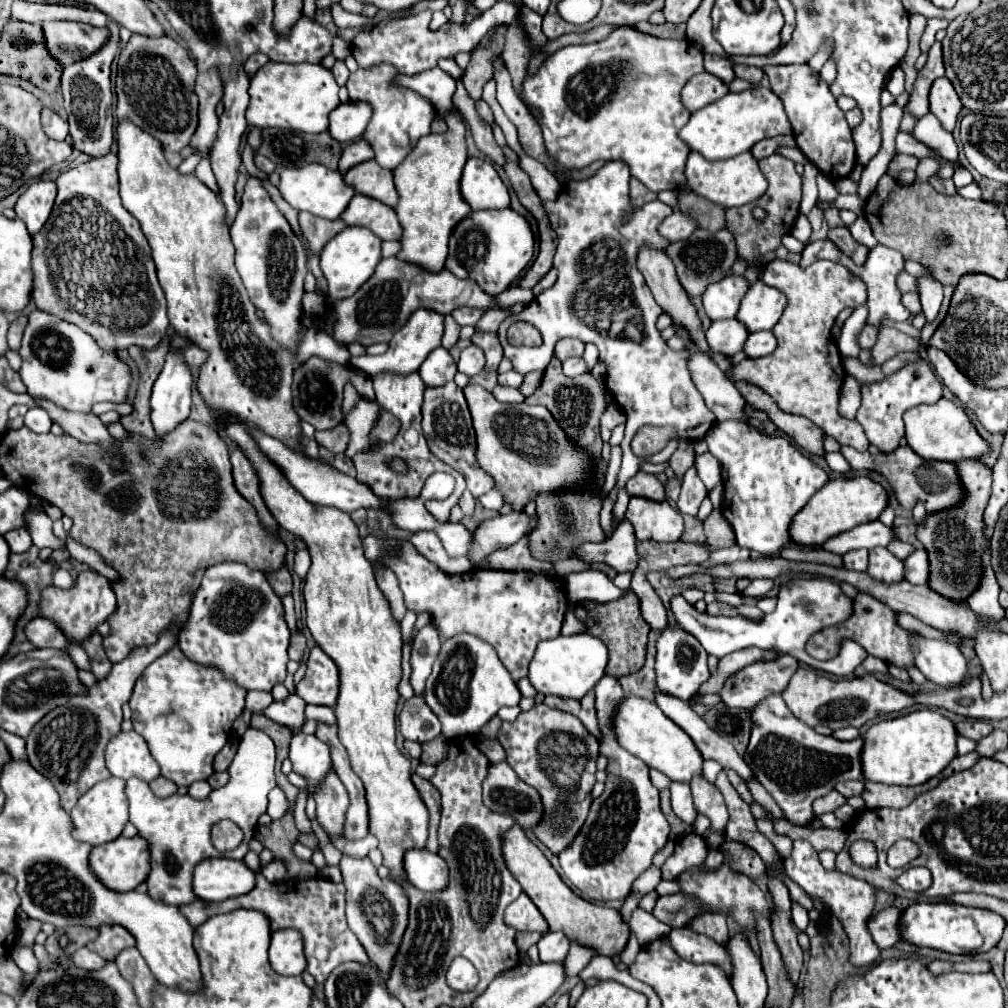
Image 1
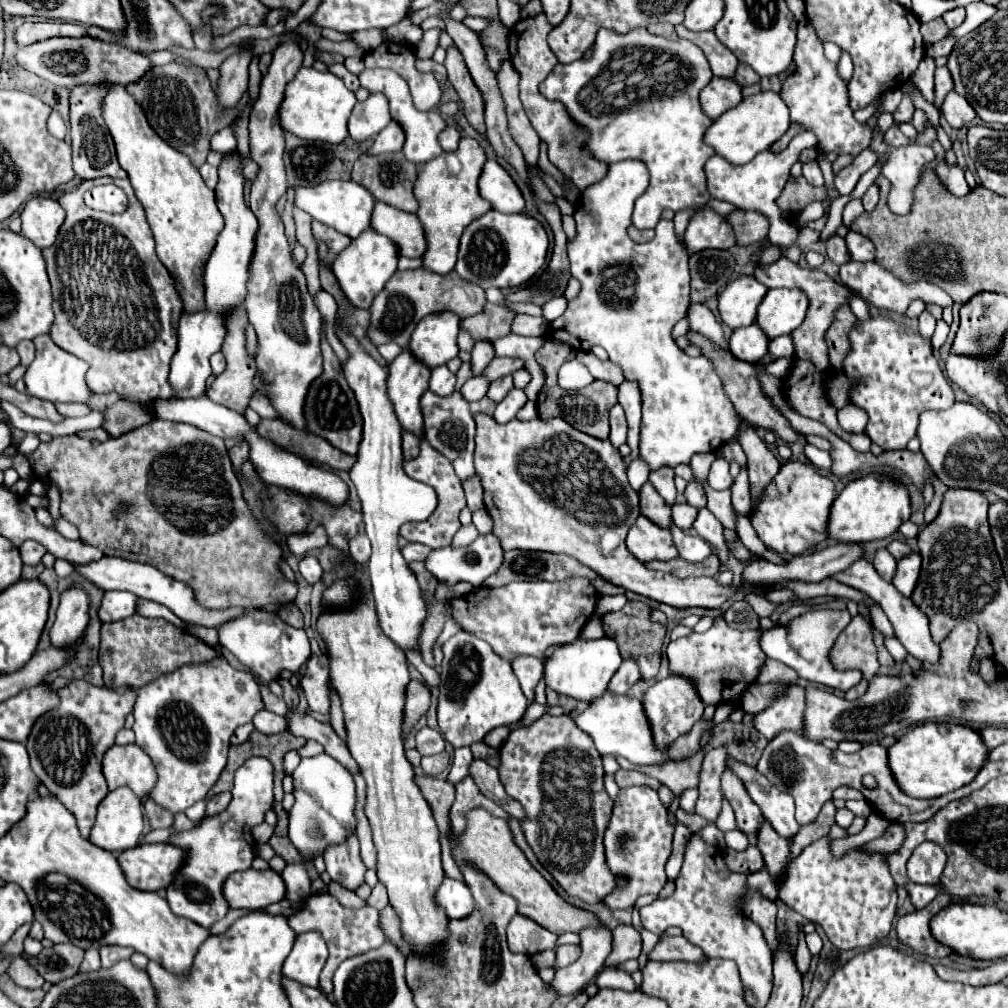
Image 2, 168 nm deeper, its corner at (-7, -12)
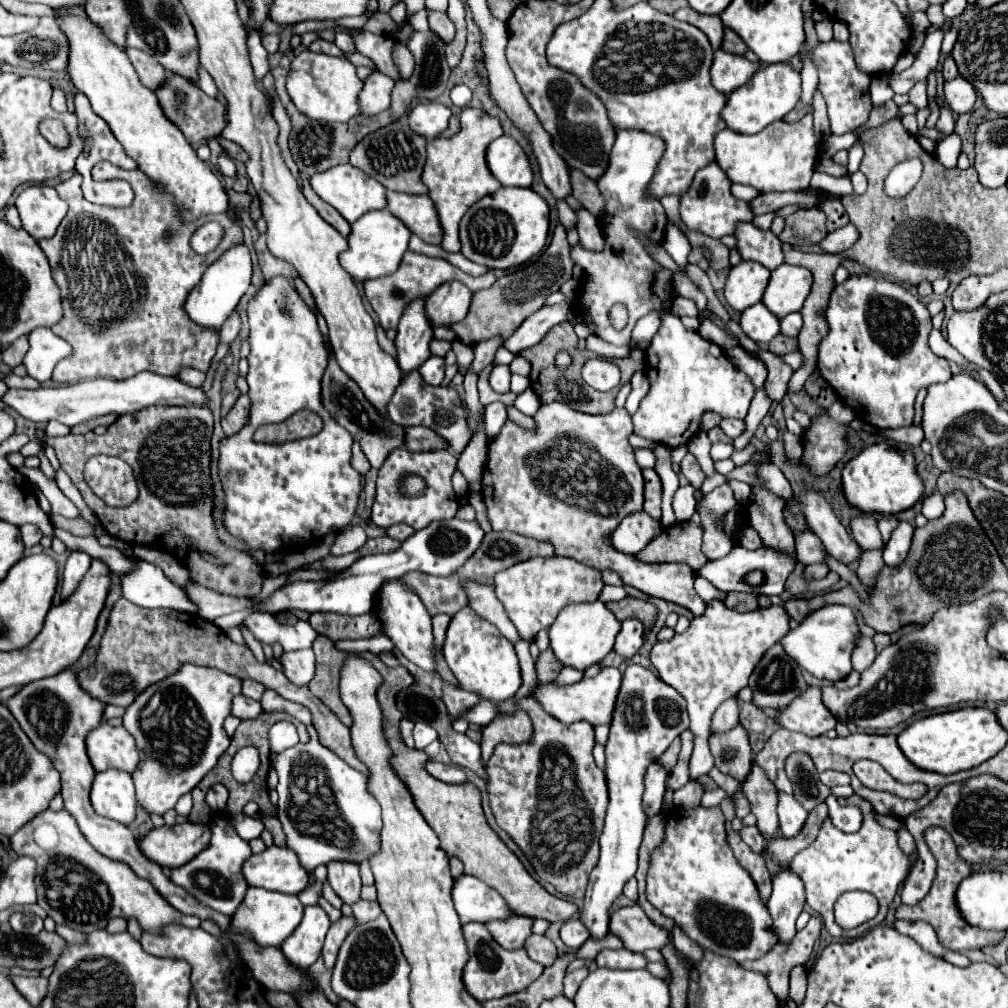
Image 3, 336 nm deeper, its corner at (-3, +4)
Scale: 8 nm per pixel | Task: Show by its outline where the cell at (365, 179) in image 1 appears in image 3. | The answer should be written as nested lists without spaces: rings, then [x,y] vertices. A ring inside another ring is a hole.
[[[399,120],[377,132],[367,134],[351,152],[351,166],[361,168],[367,176],[373,176],[387,190],[405,192],[405,194],[427,194],[427,186],[421,182],[421,172],[425,164],[425,138],[409,132],[409,126]]]

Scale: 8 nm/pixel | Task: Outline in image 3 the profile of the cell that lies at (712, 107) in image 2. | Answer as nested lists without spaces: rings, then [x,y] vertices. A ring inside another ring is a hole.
[[[723,50],[715,52],[711,66],[711,80],[719,92],[731,94],[739,86],[751,80],[751,76],[761,68],[761,64],[749,62],[745,56],[733,56]]]

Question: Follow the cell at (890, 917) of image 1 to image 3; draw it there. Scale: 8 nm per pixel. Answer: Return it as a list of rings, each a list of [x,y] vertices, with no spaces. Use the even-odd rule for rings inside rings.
[[[929,828],[925,832],[925,842],[927,846],[931,848],[935,860],[937,860],[937,878],[933,882],[933,888],[931,892],[915,906],[905,906],[901,904],[897,910],[895,910],[895,918],[901,918],[901,920],[923,920],[923,922],[929,922],[935,932],[939,934],[939,940],[945,948],[951,948],[951,950],[957,950],[957,952],[965,952],[965,950],[977,950],[977,948],[983,948],[983,946],[995,946],[999,944],[1003,938],[1005,938],[1005,932],[989,932],[989,930],[983,930],[983,928],[977,928],[977,926],[969,926],[969,922],[965,922],[965,918],[961,916],[959,908],[957,908],[957,902],[955,902],[955,892],[957,892],[957,886],[961,884],[963,878],[967,878],[973,870],[971,870],[971,864],[961,860],[957,848],[955,848],[955,842],[953,838],[943,830],[943,828]]]

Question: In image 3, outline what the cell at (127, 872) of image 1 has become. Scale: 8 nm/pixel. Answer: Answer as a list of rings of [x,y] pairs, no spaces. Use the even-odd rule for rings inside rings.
[[[183,822],[175,826],[153,828],[139,840],[139,846],[143,854],[159,866],[177,868],[205,850],[209,846],[209,840],[209,826]]]

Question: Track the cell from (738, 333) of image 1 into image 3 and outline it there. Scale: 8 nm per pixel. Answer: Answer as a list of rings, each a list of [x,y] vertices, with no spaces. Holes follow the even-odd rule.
[[[763,302],[747,308],[741,316],[743,332],[755,342],[771,342],[781,332],[779,322],[781,320],[773,312],[769,312]]]

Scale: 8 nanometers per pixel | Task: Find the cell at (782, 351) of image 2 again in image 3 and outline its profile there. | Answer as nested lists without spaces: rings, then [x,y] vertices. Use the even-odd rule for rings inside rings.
[[[801,312],[787,314],[787,316],[781,320],[781,334],[785,334],[785,336],[797,336],[797,334],[801,332],[801,326],[803,326]]]

